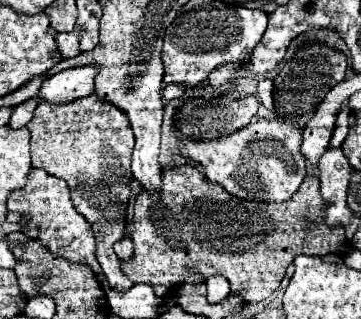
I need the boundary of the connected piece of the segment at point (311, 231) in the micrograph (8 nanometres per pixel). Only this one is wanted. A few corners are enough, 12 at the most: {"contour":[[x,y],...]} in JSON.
{"contour":[[191,165],[141,187],[133,283],[159,297],[191,271],[257,303],[301,253],[345,231],[307,175],[285,203],[211,185]]}

